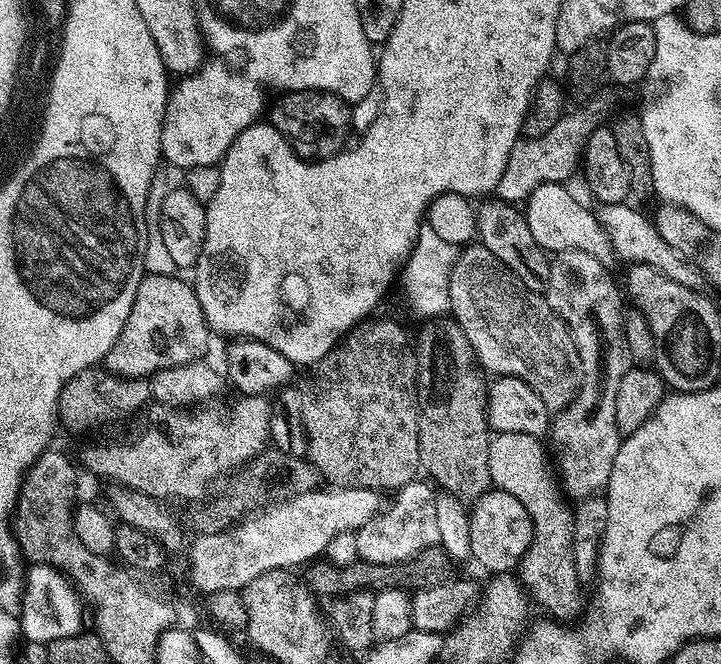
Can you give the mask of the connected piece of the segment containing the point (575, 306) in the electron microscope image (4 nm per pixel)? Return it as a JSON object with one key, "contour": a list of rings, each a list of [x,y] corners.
{"contour":[[[569,248],[555,253],[551,261],[546,299],[561,322],[568,327],[568,333],[578,350],[582,379],[575,400],[559,409],[551,421],[550,448],[565,497],[581,502],[603,493],[608,487],[622,439],[618,418],[614,418],[614,401],[618,398],[618,385],[626,370],[633,367],[634,361],[626,346],[624,333],[626,300],[621,285],[619,288],[612,281],[606,265],[590,254]]]}

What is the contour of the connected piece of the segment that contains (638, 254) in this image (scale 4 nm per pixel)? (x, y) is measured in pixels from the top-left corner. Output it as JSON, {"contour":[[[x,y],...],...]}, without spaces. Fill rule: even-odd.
{"contour":[[[631,203],[623,204],[600,204],[595,209],[596,217],[599,218],[602,227],[608,231],[608,237],[612,243],[612,251],[617,257],[628,260],[629,265],[645,264],[654,266],[666,278],[674,278],[682,286],[700,290],[705,287],[704,276],[688,260],[684,260],[672,246],[663,241],[662,236],[658,234],[655,223],[648,220],[636,208],[631,208]]]}

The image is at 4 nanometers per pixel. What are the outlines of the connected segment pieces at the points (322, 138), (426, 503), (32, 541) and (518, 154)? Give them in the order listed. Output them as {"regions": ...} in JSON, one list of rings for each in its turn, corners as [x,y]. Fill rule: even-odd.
{"regions":[[[[302,90],[301,92],[289,92],[280,94],[276,101],[269,103],[266,108],[267,123],[274,126],[274,130],[278,130],[278,134],[282,134],[282,138],[288,140],[297,154],[304,160],[329,160],[332,156],[337,156],[345,147],[344,139],[350,133],[350,125],[352,123],[352,113],[349,105],[342,98],[338,98],[329,92],[315,92],[314,90]]],[[[417,478],[405,488],[399,489],[393,496],[396,497],[393,498],[389,508],[387,505],[377,512],[374,518],[370,518],[370,522],[366,522],[366,526],[362,526],[356,532],[358,554],[360,559],[366,562],[378,562],[379,564],[402,562],[409,560],[411,556],[422,550],[439,545],[436,515],[437,493],[433,485]]],[[[49,450],[42,453],[20,483],[16,511],[10,517],[10,525],[25,561],[57,568],[61,574],[66,574],[79,593],[88,592],[88,588],[100,588],[100,584],[104,584],[104,562],[109,557],[86,550],[72,529],[72,513],[77,503],[77,465],[74,460],[73,464],[64,452]]],[[[561,122],[537,140],[525,140],[523,138],[516,141],[514,150],[510,150],[510,158],[502,178],[498,178],[498,186],[495,195],[499,199],[509,203],[519,205],[527,201],[528,196],[538,186],[543,184],[564,184],[572,176],[572,171],[577,171],[578,163],[582,158],[582,140],[576,137],[576,132],[572,128],[567,128],[567,123]]]]}

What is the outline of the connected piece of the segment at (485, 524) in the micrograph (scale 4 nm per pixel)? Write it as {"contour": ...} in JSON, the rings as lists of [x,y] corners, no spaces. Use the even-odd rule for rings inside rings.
{"contour":[[[489,489],[473,505],[469,520],[471,557],[478,560],[487,573],[509,573],[519,567],[534,534],[531,518],[517,498],[501,489]]]}

